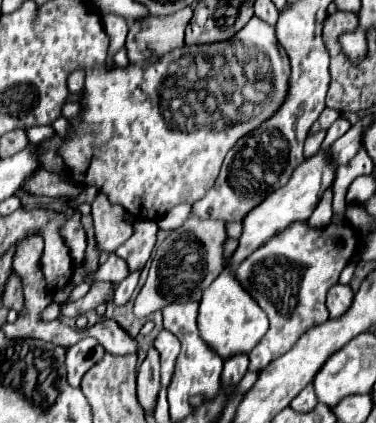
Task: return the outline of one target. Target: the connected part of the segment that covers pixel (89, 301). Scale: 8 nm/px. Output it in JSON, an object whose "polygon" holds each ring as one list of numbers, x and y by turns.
{"polygon":[[94,282,88,290,88,294,72,304,62,304,62,316,80,316,92,308,96,308,98,304,106,302,112,294,114,294,114,286,112,282]]}

